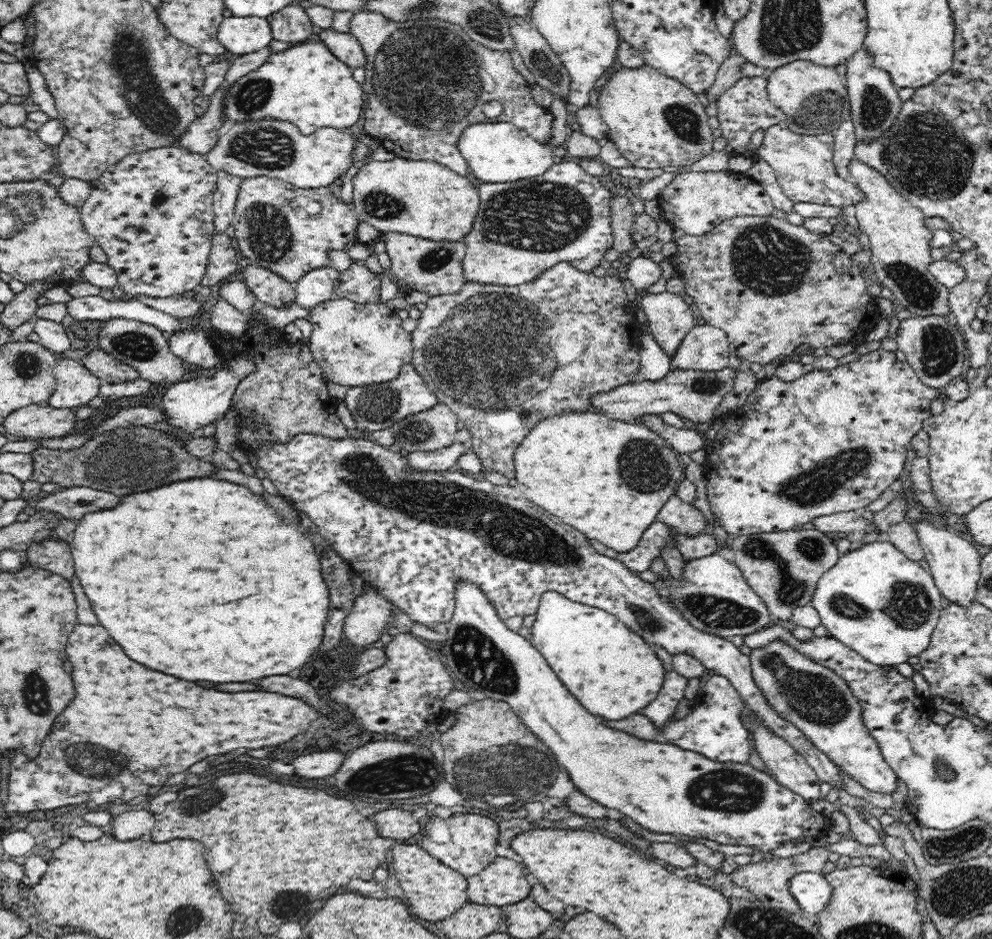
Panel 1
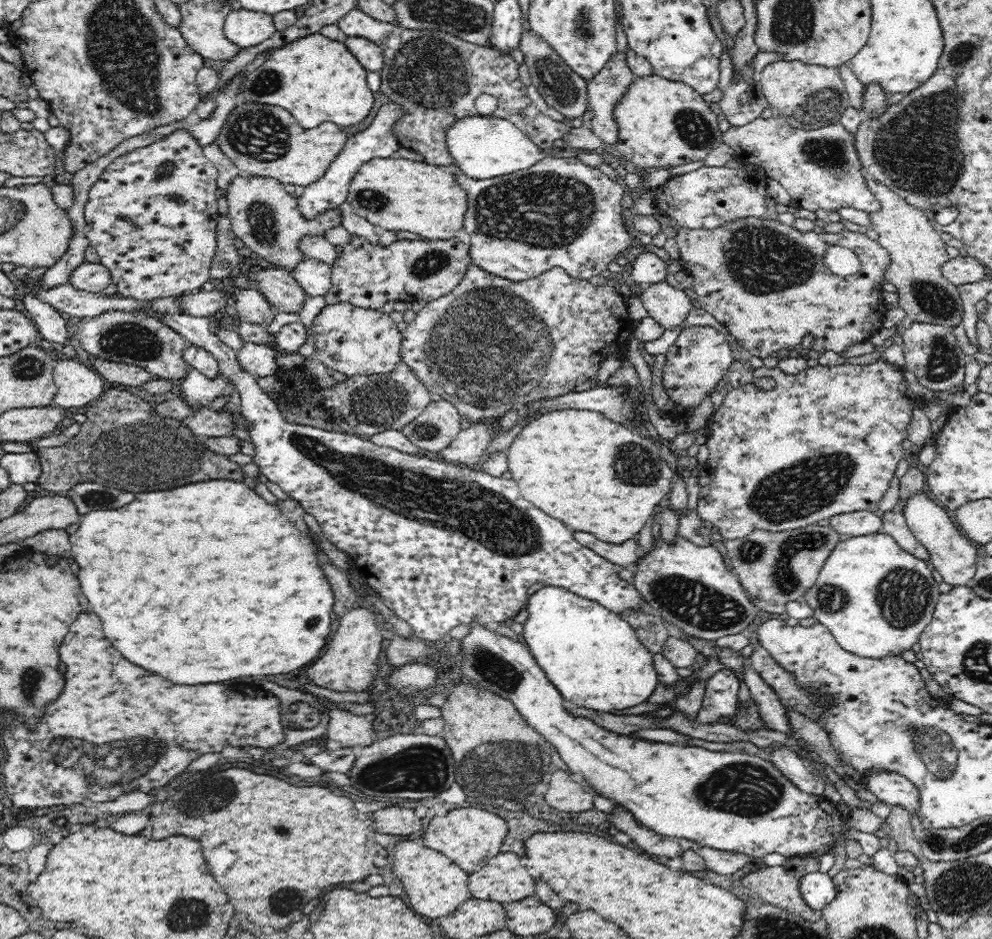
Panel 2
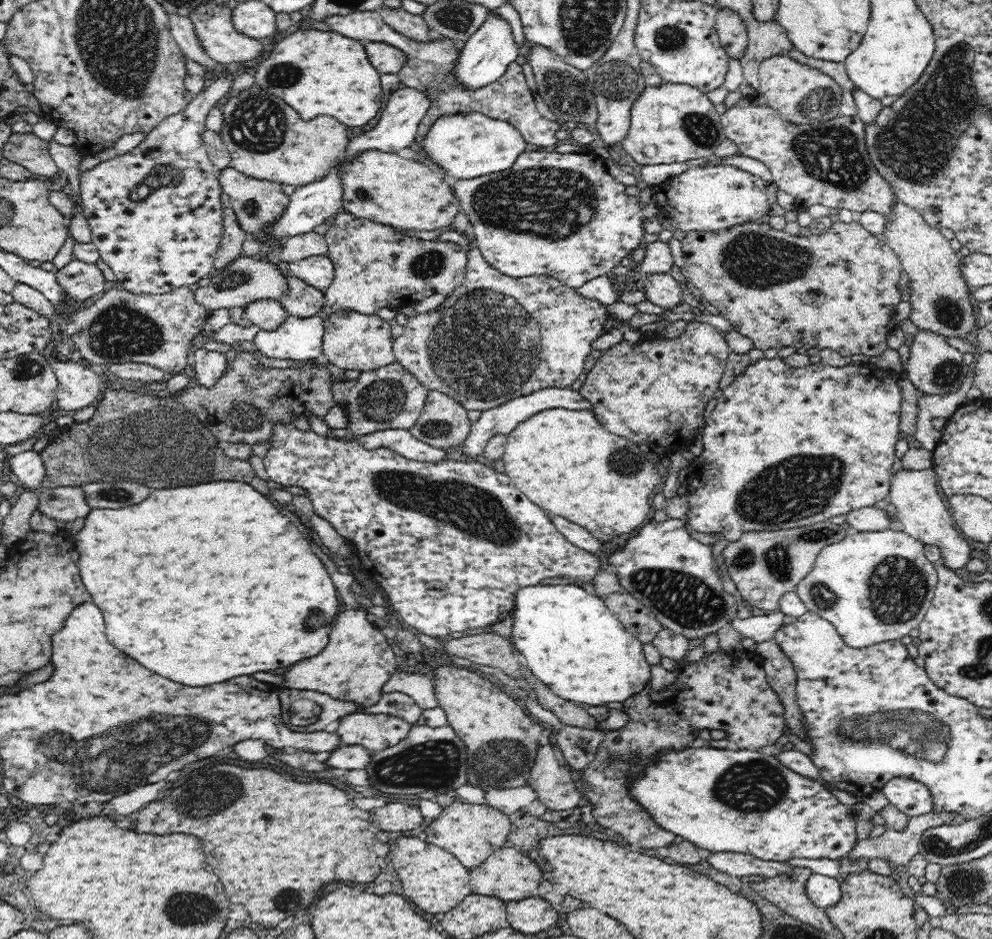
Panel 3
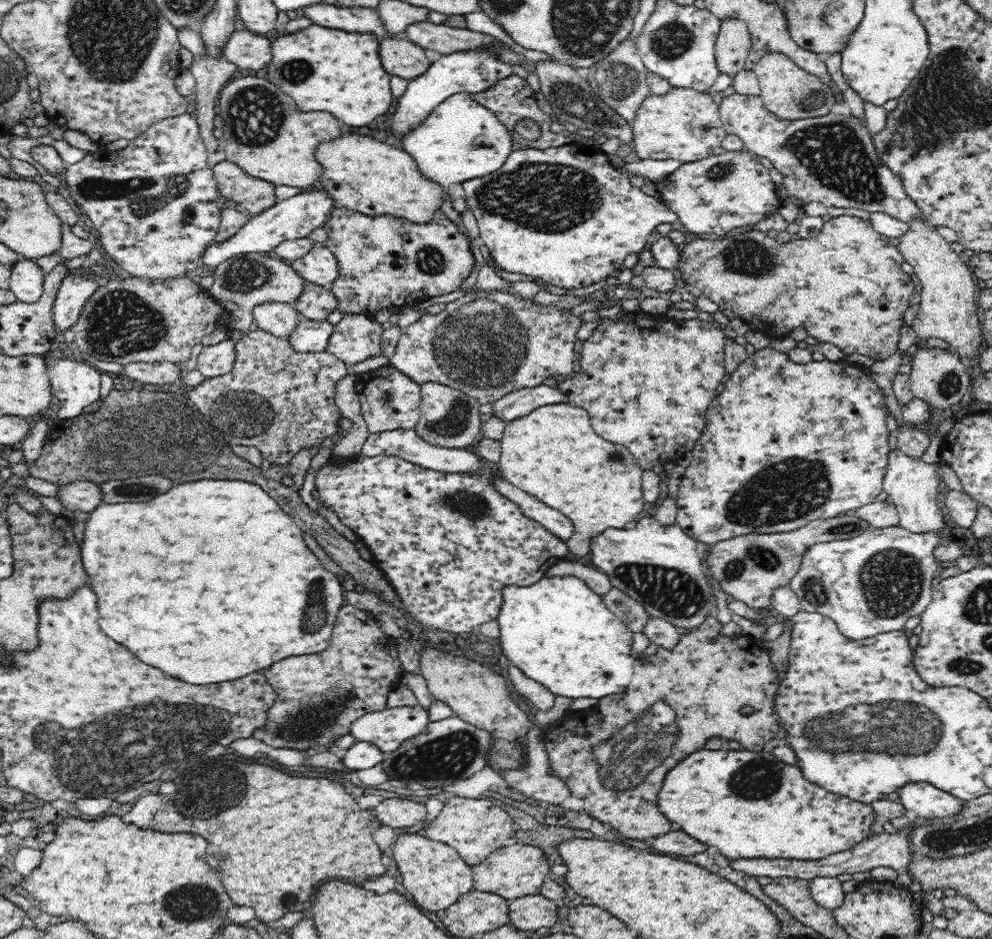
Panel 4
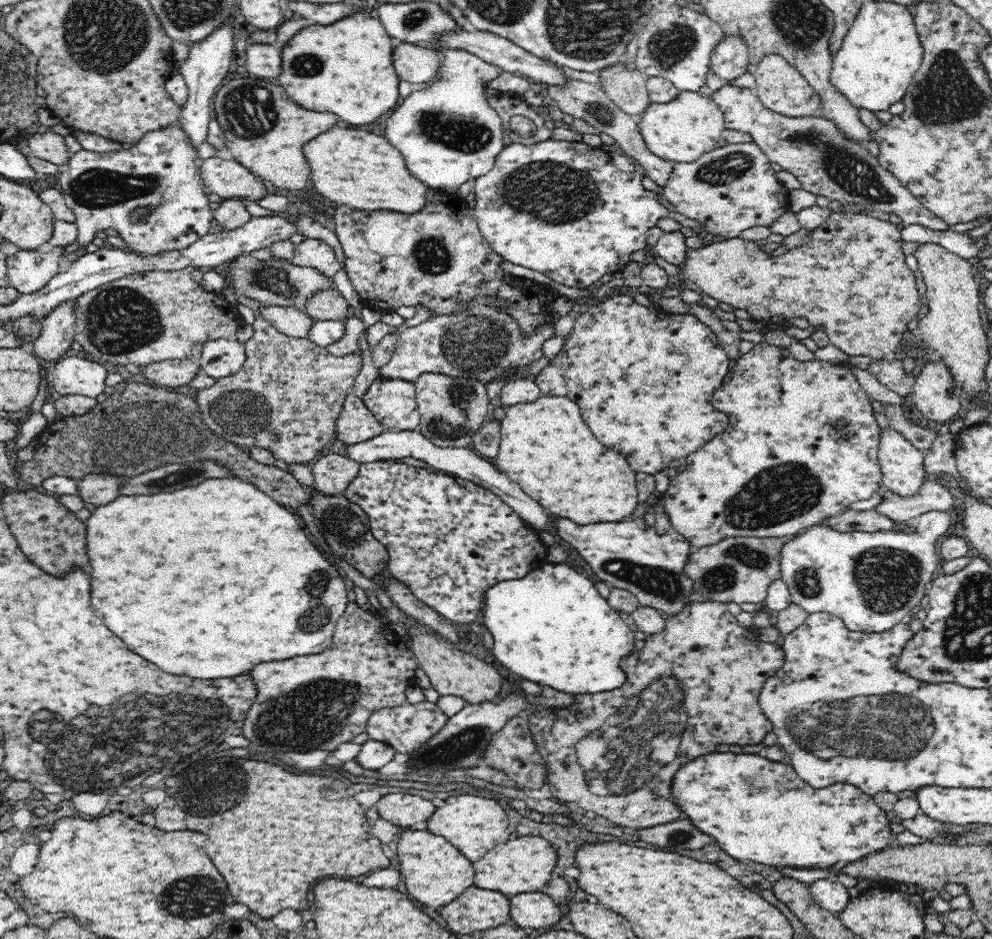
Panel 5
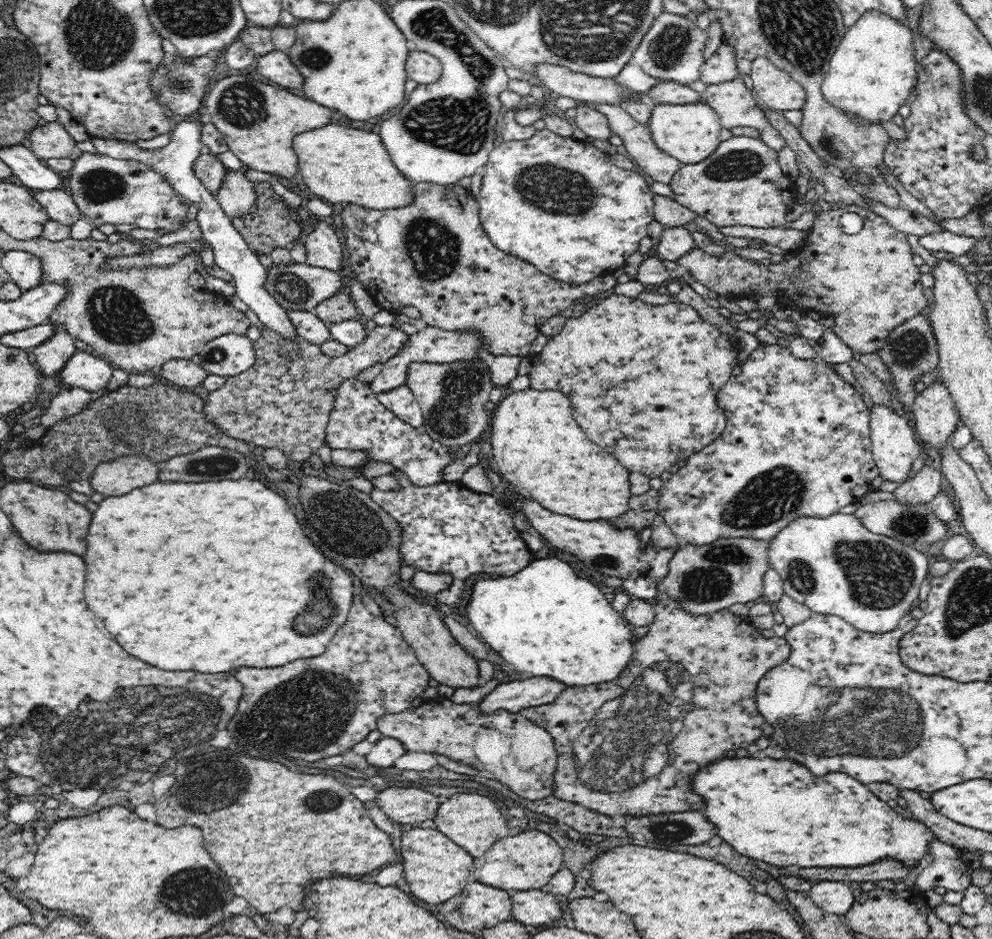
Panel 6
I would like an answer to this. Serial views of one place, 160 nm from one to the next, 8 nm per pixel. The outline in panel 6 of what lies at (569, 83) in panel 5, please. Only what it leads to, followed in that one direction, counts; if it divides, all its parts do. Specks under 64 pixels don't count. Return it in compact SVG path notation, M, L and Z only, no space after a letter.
M576 101L576 108L578 107L592 107L592 109L604 113L604 116L608 119L610 131L612 131L612 134L621 138L622 144L628 152L628 156L634 163L642 168L649 181L669 184L672 180L672 176L674 176L674 173L682 164L676 158L662 153L658 147L656 147L656 143L652 140L652 133L650 133L648 124L642 124L637 120L634 120L634 118L631 117L631 114L626 112L624 106L621 105Z

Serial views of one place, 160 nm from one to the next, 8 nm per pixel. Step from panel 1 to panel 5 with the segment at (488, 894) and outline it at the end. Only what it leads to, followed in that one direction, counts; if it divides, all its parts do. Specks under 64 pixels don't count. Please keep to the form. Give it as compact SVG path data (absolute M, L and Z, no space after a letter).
M512 836L474 864L474 870L476 870L474 886L500 891L507 897L523 892L536 892L550 880L556 866L557 853L544 838L540 836L514 838Z

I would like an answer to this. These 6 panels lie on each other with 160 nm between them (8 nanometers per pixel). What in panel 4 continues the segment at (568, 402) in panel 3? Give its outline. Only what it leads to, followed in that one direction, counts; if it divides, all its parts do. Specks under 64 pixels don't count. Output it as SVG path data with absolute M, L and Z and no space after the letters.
M542 385L506 394L492 403L492 413L494 417L508 423L528 416L540 406L568 402L566 394L558 388Z

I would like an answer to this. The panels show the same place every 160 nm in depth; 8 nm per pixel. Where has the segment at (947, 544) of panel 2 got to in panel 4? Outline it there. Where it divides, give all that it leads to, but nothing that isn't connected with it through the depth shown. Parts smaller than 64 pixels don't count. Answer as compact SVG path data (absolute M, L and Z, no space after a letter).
M900 449L891 450L883 486L898 511L899 525L902 528L916 534L938 533L939 536L941 532L944 532L947 515L938 503L938 489L942 484L940 475L938 463L910 458Z

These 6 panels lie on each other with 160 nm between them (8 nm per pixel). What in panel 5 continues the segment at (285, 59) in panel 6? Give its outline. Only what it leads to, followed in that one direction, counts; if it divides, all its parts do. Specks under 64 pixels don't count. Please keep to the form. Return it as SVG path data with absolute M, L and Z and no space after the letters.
M248 42L244 66L253 76L263 77L267 80L275 80L280 74L280 50L268 43Z

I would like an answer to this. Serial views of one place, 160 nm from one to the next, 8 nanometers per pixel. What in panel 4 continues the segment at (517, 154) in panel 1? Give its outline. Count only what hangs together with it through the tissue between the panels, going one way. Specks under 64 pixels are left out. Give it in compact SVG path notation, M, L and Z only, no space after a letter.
M470 93L449 96L428 118L402 138L402 148L416 158L420 172L447 191L450 184L496 172L512 154L514 138L495 114L478 104Z

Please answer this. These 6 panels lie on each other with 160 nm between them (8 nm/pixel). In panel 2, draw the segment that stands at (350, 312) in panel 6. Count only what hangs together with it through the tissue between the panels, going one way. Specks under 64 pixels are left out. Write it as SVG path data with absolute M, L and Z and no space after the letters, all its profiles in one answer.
M264 268L254 272L256 290L277 312L298 313L308 296L300 288L290 271L282 268Z

